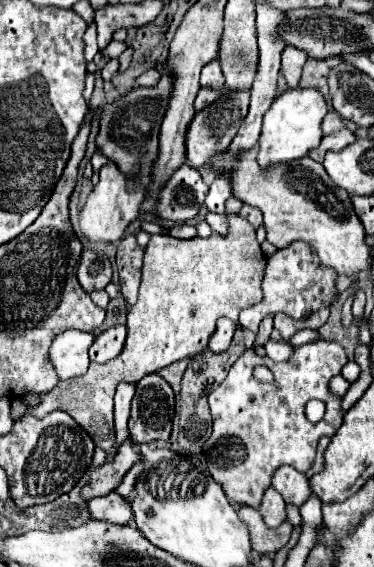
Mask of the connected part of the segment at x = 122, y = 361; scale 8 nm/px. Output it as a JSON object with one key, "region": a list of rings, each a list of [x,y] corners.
{"region":[[[228,216],[228,222],[228,238],[218,234],[192,240],[174,240],[168,234],[152,236],[144,254],[140,296],[128,312],[128,338],[122,354],[106,364],[90,362],[84,376],[60,382],[54,390],[40,394],[40,404],[30,412],[44,418],[52,410],[64,410],[92,436],[96,446],[110,452],[116,442],[112,398],[118,382],[138,382],[172,362],[200,354],[220,316],[236,322],[240,310],[262,300],[266,256],[256,242],[256,230],[240,216]]]}

